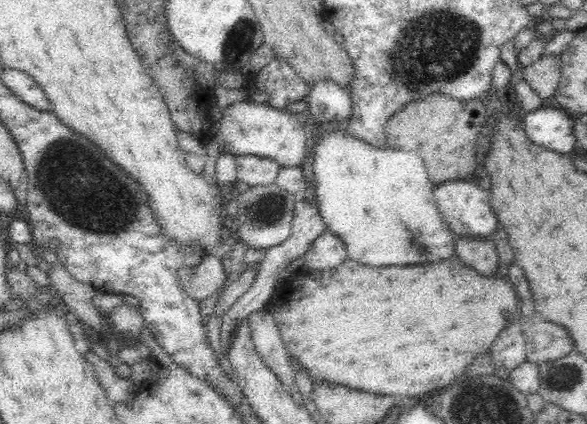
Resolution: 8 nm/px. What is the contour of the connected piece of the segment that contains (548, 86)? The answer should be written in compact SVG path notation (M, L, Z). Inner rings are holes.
M546 51L535 63L525 66L521 78L527 80L532 90L543 101L551 99L561 77L562 61L558 55Z

